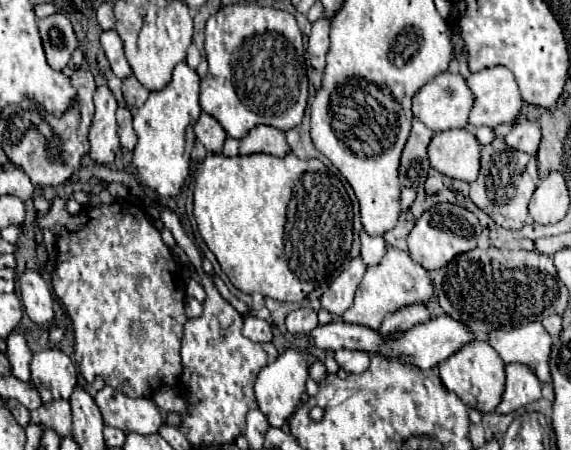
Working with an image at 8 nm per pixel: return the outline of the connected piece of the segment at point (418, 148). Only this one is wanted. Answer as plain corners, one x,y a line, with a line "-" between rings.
413,119
413,129
401,155
401,167
399,167
401,187
415,189
427,179
427,171
429,171
427,145
431,137
433,137
433,131
425,127
419,119

